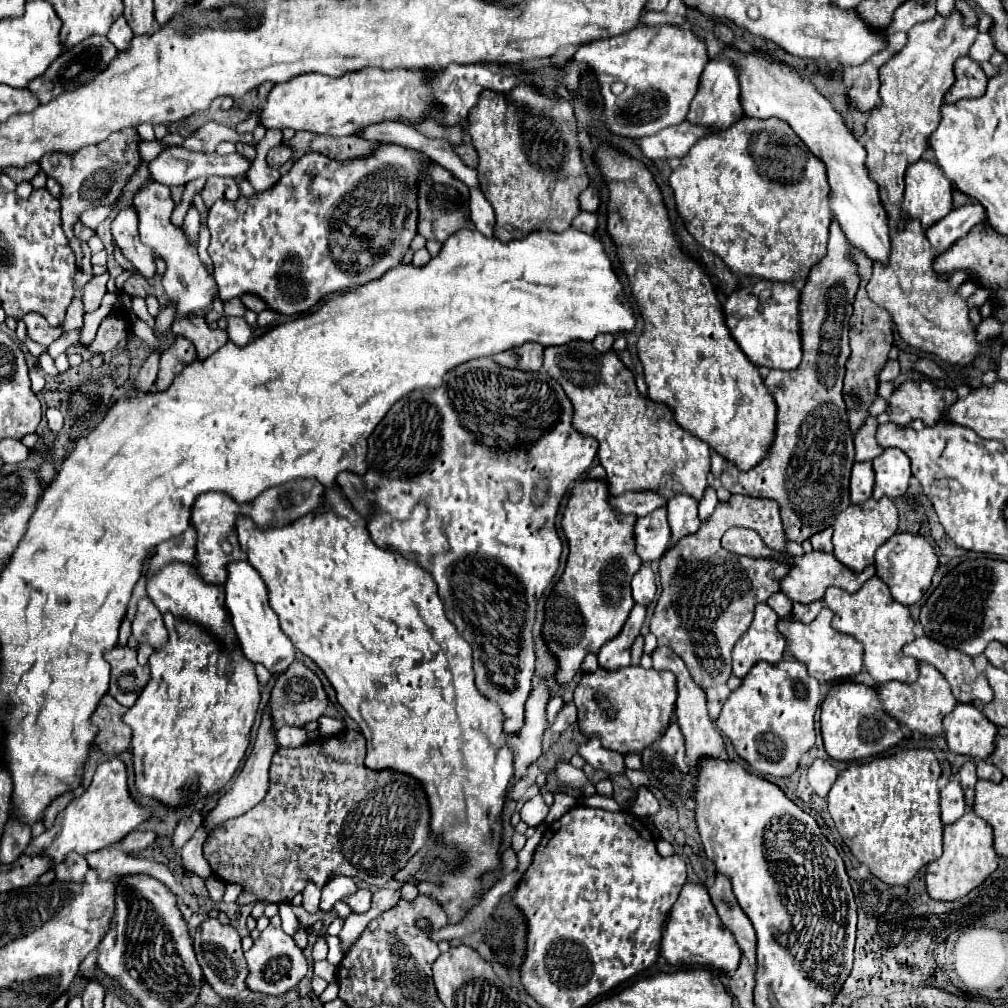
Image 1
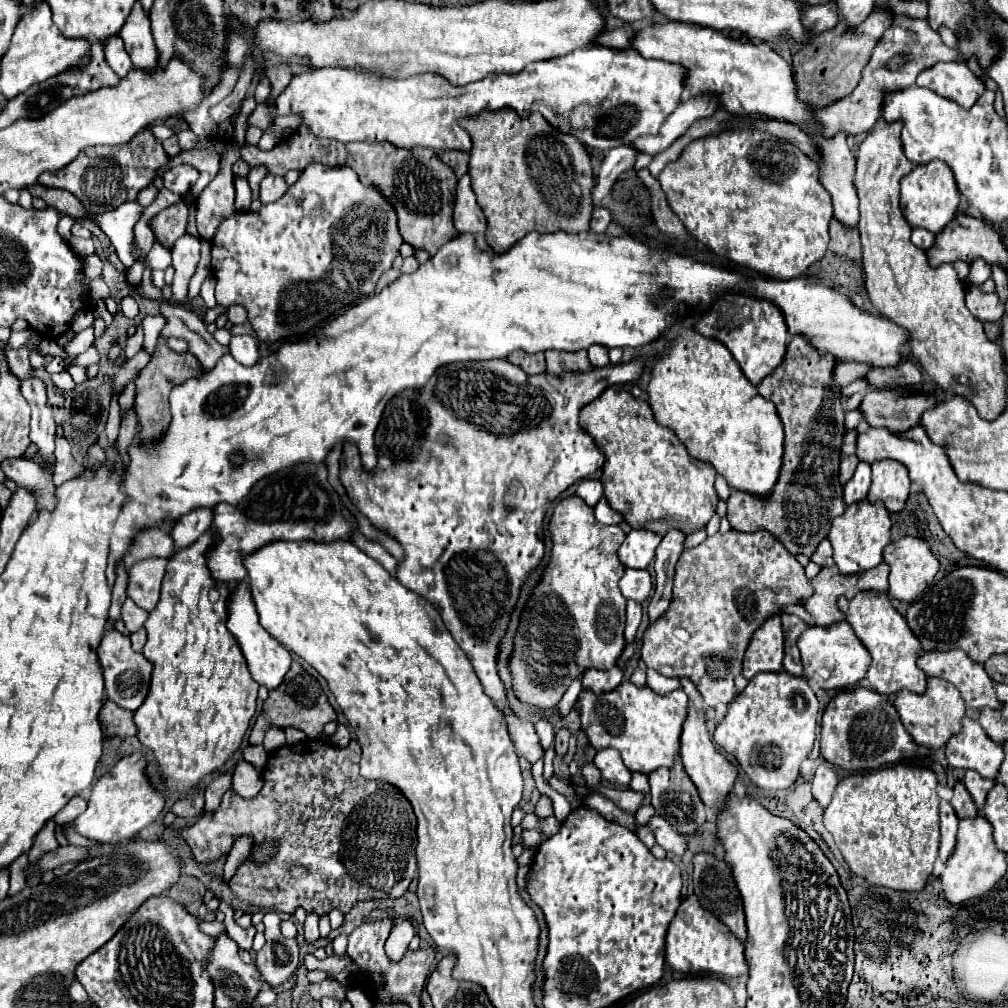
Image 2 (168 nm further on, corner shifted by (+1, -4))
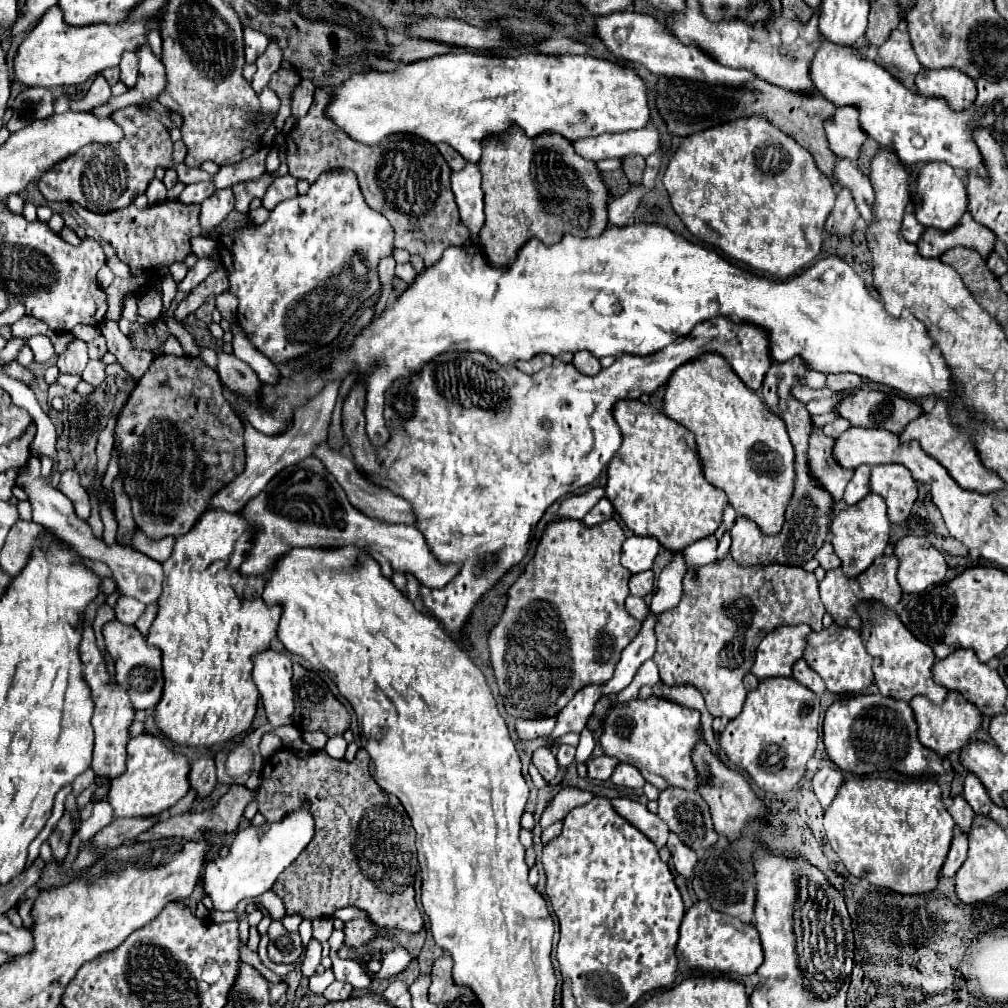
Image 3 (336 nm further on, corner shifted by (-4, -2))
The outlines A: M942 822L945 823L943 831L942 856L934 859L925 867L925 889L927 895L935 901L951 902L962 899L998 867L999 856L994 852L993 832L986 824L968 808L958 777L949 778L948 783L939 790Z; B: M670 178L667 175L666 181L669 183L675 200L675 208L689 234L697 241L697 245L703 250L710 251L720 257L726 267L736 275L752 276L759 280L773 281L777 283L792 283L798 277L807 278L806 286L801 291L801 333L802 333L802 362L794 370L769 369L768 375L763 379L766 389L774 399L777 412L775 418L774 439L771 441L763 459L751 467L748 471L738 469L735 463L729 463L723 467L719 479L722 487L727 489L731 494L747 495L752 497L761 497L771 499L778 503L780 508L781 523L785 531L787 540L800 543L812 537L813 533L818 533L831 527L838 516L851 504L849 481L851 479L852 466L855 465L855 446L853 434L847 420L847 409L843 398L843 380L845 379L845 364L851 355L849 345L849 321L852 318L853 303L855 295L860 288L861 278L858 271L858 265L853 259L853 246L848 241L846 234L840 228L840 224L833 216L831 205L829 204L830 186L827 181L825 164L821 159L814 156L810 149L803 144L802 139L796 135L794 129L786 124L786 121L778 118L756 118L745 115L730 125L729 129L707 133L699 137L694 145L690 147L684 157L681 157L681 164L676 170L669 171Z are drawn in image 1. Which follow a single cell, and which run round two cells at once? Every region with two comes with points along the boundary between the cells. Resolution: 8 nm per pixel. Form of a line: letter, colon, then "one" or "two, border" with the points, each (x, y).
A: two, border (967, 807), (963, 814), (954, 822), (945, 824)
B: two, border (834, 217), (828, 225), (826, 252), (823, 258), (809, 271), (807, 277)

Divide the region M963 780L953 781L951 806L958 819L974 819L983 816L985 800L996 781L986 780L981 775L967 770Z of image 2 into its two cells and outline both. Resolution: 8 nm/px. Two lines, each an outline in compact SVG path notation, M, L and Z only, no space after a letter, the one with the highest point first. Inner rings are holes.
M967 770L966 772L962 783L965 785L967 791L969 791L969 796L973 798L978 816L983 816L985 800L987 800L988 793L993 789L996 781L986 780L981 775L973 772L973 770Z
M953 781L952 788L953 798L950 804L958 819L974 819L974 817L978 817L977 807L974 805L973 798L969 796L969 791L967 791L962 781Z

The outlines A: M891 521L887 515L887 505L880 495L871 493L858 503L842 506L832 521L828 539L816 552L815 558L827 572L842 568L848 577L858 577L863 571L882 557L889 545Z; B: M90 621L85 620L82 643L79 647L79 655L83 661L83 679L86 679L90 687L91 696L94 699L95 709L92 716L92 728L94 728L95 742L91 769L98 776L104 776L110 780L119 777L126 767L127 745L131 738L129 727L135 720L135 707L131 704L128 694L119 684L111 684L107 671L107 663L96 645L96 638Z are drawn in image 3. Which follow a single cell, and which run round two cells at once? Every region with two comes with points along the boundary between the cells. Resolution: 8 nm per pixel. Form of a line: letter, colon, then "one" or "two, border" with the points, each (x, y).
A: two, border (828, 538), (835, 554), (839, 558), (841, 567)
B: one

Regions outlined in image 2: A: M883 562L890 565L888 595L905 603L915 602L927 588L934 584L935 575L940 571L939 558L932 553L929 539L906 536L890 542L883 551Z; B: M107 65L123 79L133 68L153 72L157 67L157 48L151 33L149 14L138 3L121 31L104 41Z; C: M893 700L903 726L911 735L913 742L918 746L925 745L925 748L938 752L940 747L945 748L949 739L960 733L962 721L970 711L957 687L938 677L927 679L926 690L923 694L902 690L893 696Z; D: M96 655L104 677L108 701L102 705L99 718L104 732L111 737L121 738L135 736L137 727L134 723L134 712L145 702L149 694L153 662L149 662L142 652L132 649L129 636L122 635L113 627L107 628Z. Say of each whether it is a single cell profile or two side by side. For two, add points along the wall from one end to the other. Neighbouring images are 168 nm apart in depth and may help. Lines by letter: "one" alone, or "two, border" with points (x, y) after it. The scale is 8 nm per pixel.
A: one
B: two, border (118, 34), (126, 51), (134, 67)
C: one
D: two, border (108, 701), (110, 700), (118, 706), (133, 712)

